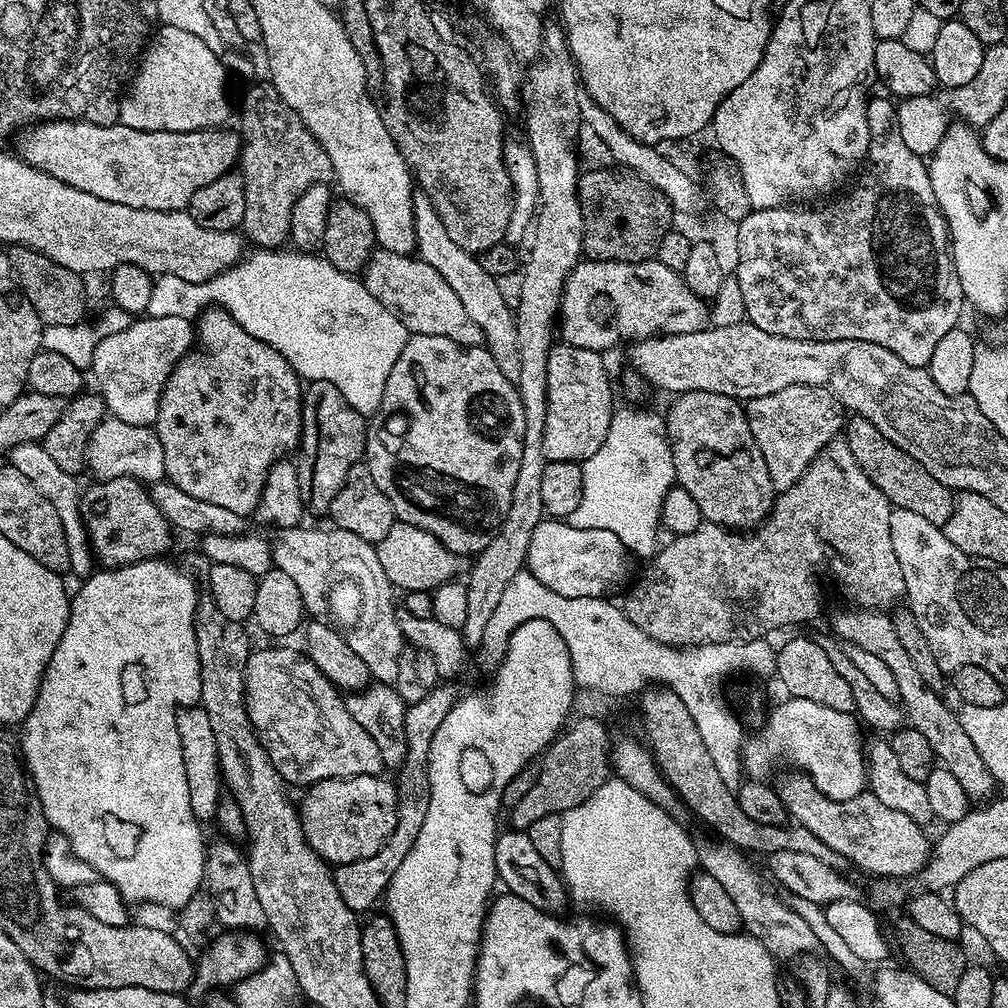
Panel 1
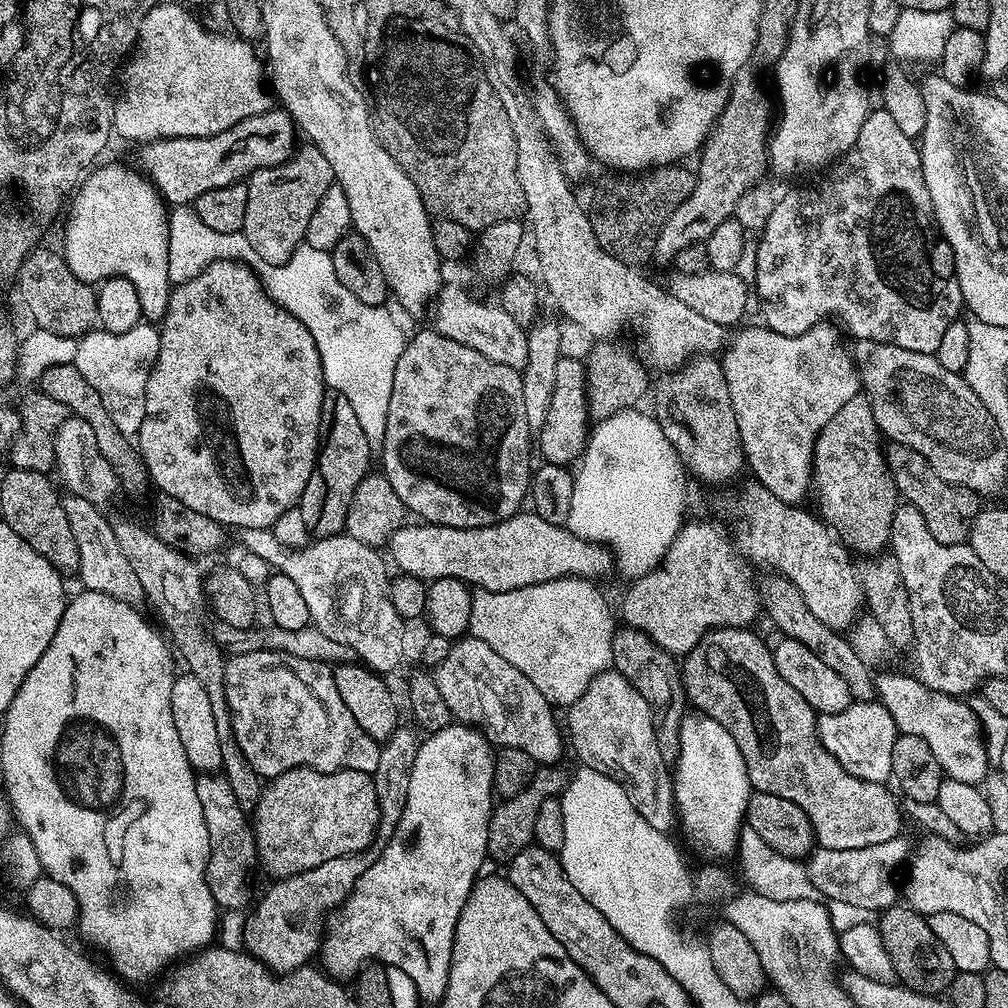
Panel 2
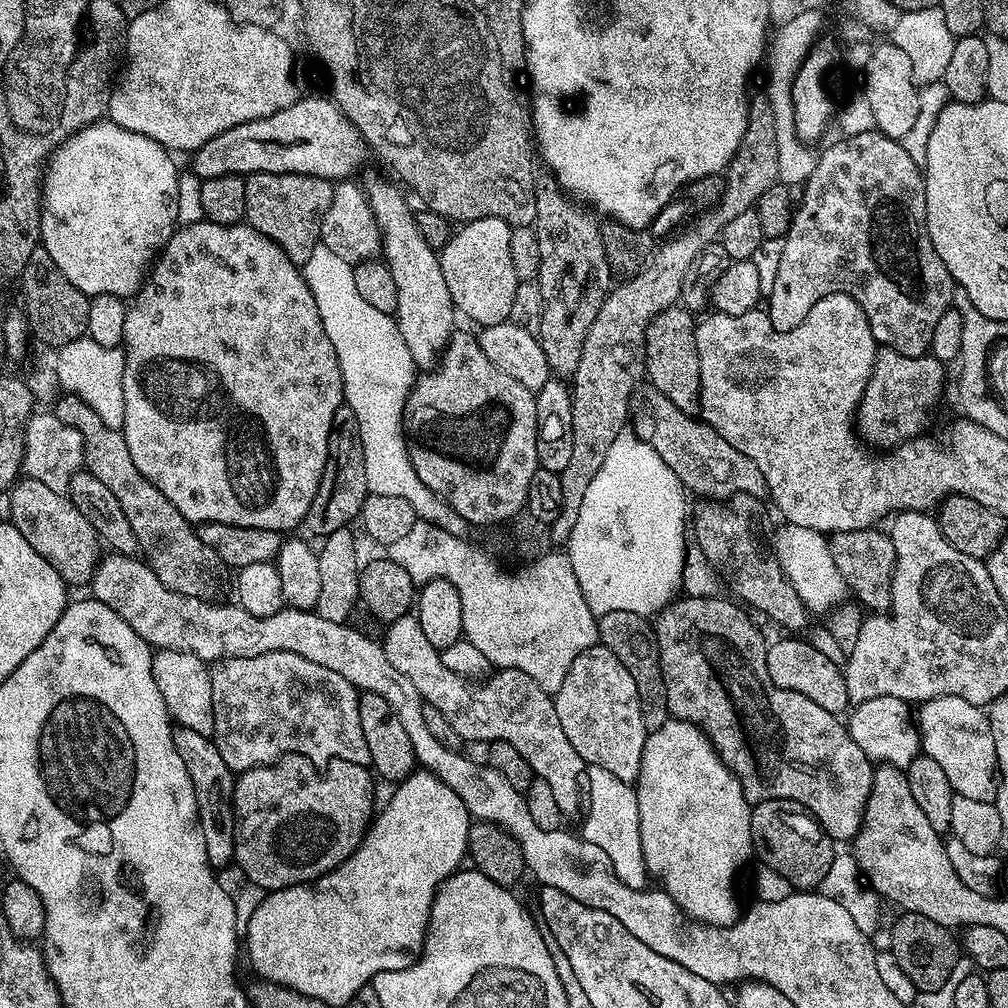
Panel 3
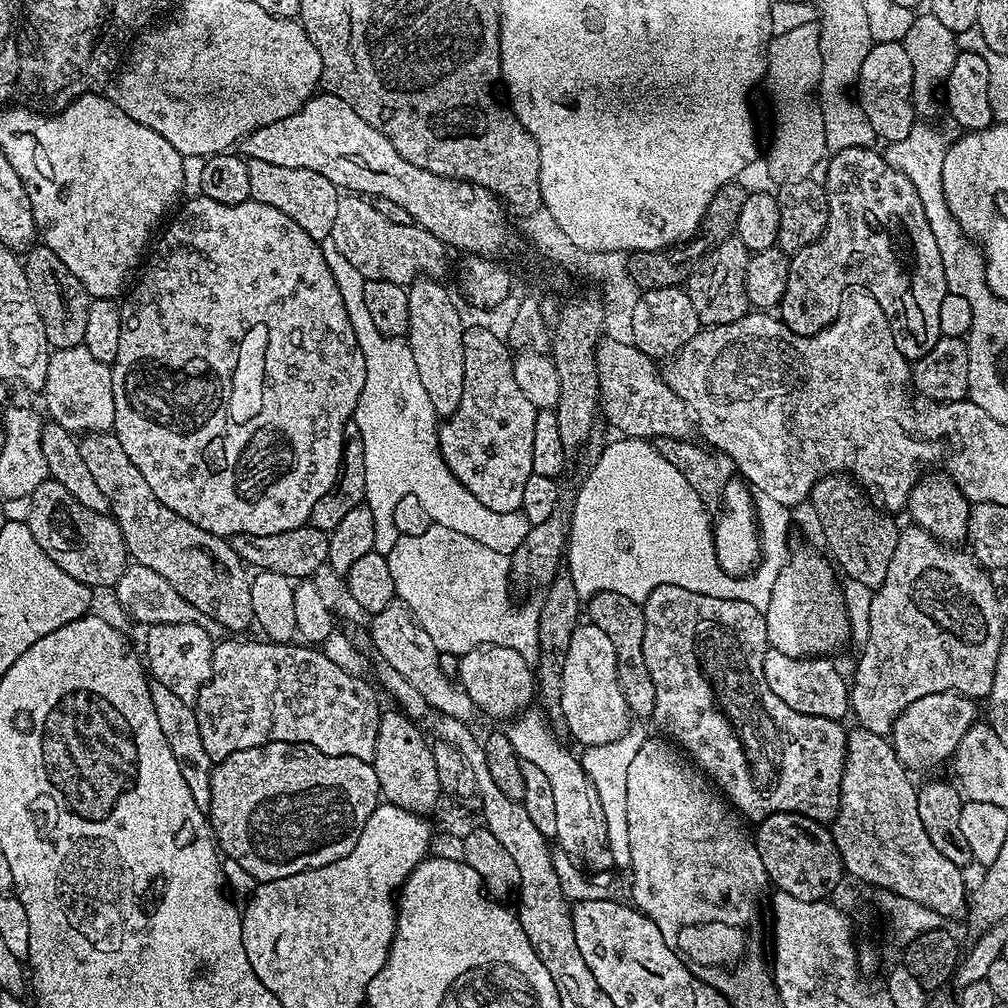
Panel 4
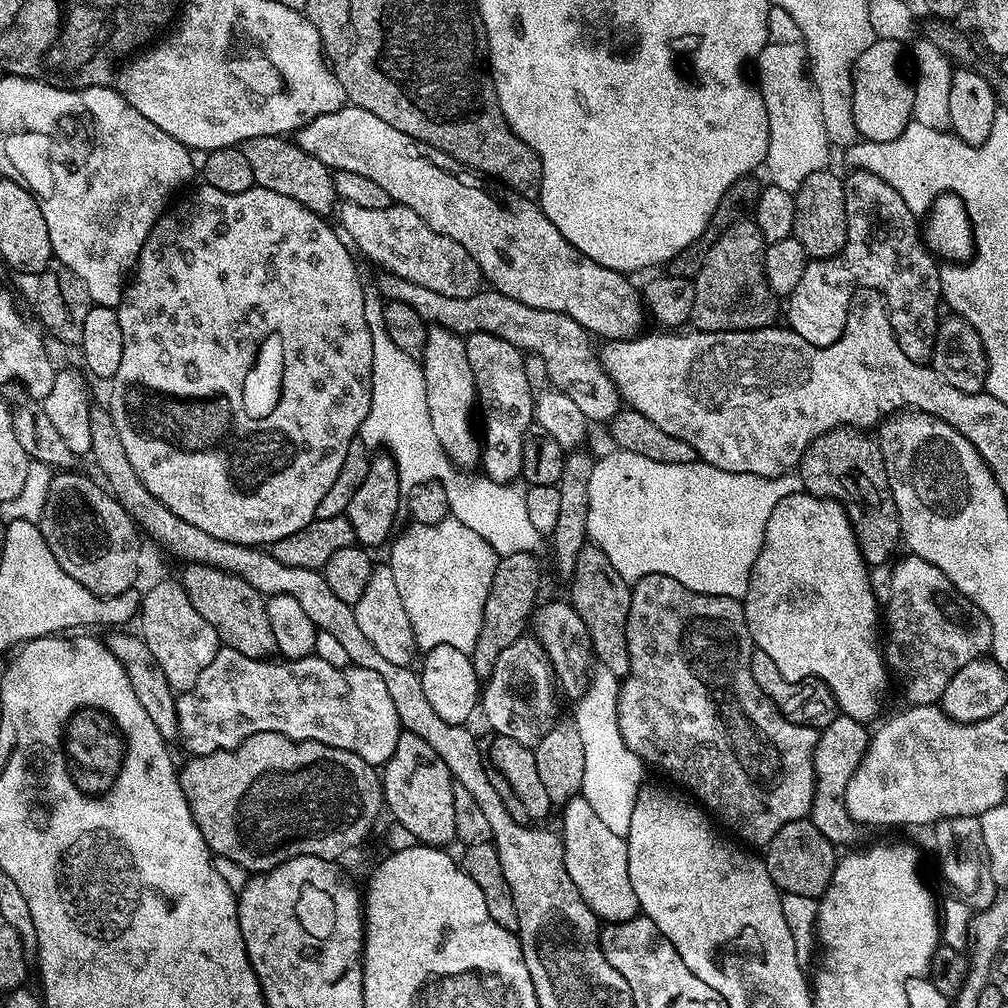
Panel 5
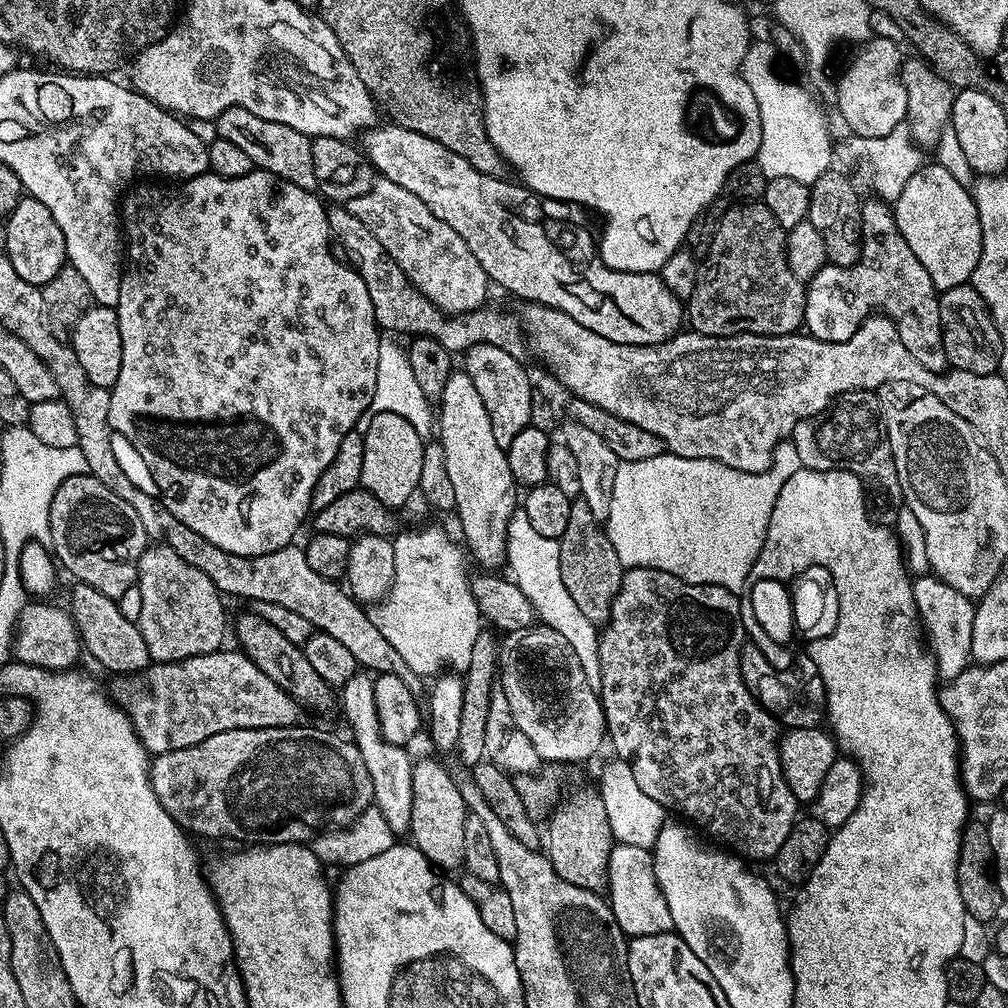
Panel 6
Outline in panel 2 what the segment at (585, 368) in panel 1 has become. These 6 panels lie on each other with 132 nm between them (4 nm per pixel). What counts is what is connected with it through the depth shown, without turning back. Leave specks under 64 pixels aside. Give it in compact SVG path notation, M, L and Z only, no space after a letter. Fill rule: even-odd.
M568 354L561 355L558 366L554 366L554 394L550 397L550 410L546 422L538 433L538 452L549 464L572 466L584 455L590 435L588 414L588 387L586 386L586 364ZM540 440L540 444L539 444ZM573 463L573 464L572 464Z

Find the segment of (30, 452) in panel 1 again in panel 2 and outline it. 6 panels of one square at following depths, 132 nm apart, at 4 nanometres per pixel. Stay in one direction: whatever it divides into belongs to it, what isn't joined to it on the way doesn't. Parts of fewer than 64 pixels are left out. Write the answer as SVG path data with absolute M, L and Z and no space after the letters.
M68 494L63 497L66 510L66 522L70 522L70 530L74 534L74 542L78 546L78 562L80 570L78 580L90 592L101 592L110 598L118 598L122 602L136 606L145 599L138 578L134 578L134 569L126 562L126 554L118 550L118 538L114 538L114 530L109 517L104 517L97 505L86 502L86 498Z

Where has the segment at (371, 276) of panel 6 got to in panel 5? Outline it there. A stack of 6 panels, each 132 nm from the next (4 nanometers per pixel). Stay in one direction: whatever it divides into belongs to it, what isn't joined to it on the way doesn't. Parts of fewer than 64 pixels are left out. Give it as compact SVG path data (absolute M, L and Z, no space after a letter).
M384 270L381 273L374 281L377 293L384 296L385 301L404 302L411 306L429 325L445 328L465 338L479 332L494 334L498 338L506 338L506 342L525 354L540 356L542 362L546 362L549 385L566 394L589 422L611 421L621 411L620 391L612 385L608 371L602 366L600 352L592 345L593 337L574 322L574 318L561 312L538 310L534 306L526 306L526 302L514 302L514 298L506 298L506 294L495 290L481 290L470 298L450 298L446 294L438 294L438 290L395 276L393 272Z

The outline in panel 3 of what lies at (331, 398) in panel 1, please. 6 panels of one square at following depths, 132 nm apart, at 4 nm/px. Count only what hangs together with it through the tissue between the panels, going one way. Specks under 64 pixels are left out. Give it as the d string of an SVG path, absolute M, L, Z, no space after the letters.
M347 406L334 410L334 422L330 422L330 438L328 439L328 461L324 471L326 482L321 483L314 494L314 502L310 502L310 510L305 514L303 523L303 527L309 528L318 538L325 538L336 530L349 527L359 517L364 500L370 494L366 484L366 458L362 450L362 434L358 430L358 418L354 418L354 410L350 410Z

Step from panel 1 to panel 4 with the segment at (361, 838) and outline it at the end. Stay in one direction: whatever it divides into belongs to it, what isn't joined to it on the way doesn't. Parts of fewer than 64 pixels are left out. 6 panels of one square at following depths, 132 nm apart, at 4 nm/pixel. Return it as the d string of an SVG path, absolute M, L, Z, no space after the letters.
M279 740L246 750L238 750L213 767L212 777L210 778L210 806L206 809L206 816L211 823L219 851L227 859L229 856L246 875L253 876L253 881L263 882L265 880L277 880L278 878L290 878L290 874L298 874L302 870L314 870L318 866L330 866L330 862L338 862L338 858L346 858L346 854L350 854L350 850L354 850L354 846L366 826L366 818L370 818L370 814L376 809L380 799L378 774L369 761L350 758L349 756L322 754L322 750L317 748Z

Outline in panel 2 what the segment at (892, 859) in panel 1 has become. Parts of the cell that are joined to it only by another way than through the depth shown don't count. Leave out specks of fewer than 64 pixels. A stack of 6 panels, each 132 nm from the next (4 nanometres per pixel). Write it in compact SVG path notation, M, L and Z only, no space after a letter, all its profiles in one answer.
M751 627L714 628L686 653L682 660L682 683L687 703L695 711L714 718L714 722L722 722L722 726L734 734L734 742L738 742L738 750L742 750L748 777L755 791L790 798L790 802L806 810L806 818L810 818L819 847L862 850L866 846L890 842L901 835L902 808L896 805L891 787L850 775L824 749L816 729L817 712L810 702L806 702L806 698L802 698L802 694L798 694L798 690L794 690L794 686L789 686L782 679L782 674L778 674L774 666L772 649L768 647L765 637L755 636L752 631Z

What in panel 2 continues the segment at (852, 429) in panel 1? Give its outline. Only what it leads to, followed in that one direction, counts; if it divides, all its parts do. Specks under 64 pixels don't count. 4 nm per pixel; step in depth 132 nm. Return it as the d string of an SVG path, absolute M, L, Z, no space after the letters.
M889 443L884 448L884 460L894 478L899 499L905 504L914 506L914 510L922 514L926 530L930 530L930 534L934 534L934 538L938 538L938 542L943 544L965 543L968 531L972 528L972 520L982 507L981 497L966 486L958 486L938 478L938 474L934 474L928 467L926 458L922 458L918 450L910 450L910 446Z

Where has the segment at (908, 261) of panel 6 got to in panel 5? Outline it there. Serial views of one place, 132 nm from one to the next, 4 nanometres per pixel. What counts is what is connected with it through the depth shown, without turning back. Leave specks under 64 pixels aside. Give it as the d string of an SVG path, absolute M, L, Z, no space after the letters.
M861 168L847 174L843 177L848 219L846 246L828 260L809 259L798 286L786 297L787 327L814 346L830 346L840 340L848 324L852 291L877 288L888 303L892 329L902 354L915 364L924 364L932 359L938 327L936 311L942 308L937 257L926 247L921 229L916 229L917 216L894 186Z

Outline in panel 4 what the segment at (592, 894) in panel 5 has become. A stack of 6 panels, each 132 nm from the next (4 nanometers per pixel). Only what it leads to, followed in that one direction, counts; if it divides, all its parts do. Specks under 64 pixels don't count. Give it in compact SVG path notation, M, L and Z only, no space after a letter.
M525 710L509 723L506 731L514 750L525 764L538 766L546 779L550 781L550 790L554 790L554 811L558 813L558 830L555 843L569 856L580 856L592 867L592 870L608 870L613 867L612 856L608 853L606 838L606 814L602 814L602 802L598 802L598 790L594 790L592 781L584 772L579 755L576 756L564 744L552 737L553 729L543 711Z

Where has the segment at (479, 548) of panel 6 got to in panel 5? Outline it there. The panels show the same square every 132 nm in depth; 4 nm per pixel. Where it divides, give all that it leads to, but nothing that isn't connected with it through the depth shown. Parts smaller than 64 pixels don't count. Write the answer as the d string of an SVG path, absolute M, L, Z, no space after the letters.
M429 327L426 334L426 350L422 367L426 382L426 406L430 410L430 423L434 425L434 434L442 442L442 450L461 470L472 470L482 460L482 440L478 428L472 425L472 416L477 415L478 401L474 370L466 358L465 337L454 334L445 328Z

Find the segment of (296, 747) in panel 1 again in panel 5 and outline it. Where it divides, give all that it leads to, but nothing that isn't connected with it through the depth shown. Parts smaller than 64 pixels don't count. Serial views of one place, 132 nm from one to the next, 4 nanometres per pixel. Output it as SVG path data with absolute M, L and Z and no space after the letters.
M221 647L214 662L202 670L198 682L176 698L180 740L188 754L205 756L236 748L254 734L277 732L291 740L313 740L326 746L338 746L358 754L367 764L382 766L394 754L402 731L398 710L386 690L386 682L374 670L351 666L336 669L315 654L287 660L285 658L257 658L238 654L238 650Z

